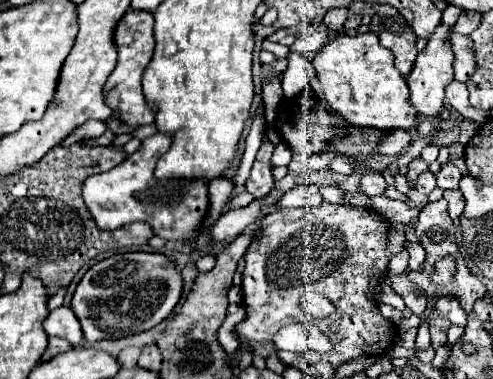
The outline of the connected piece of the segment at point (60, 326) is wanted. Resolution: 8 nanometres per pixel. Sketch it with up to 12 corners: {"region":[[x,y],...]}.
{"region":[[68,306],[52,310],[44,320],[48,336],[78,346],[84,336]]}

